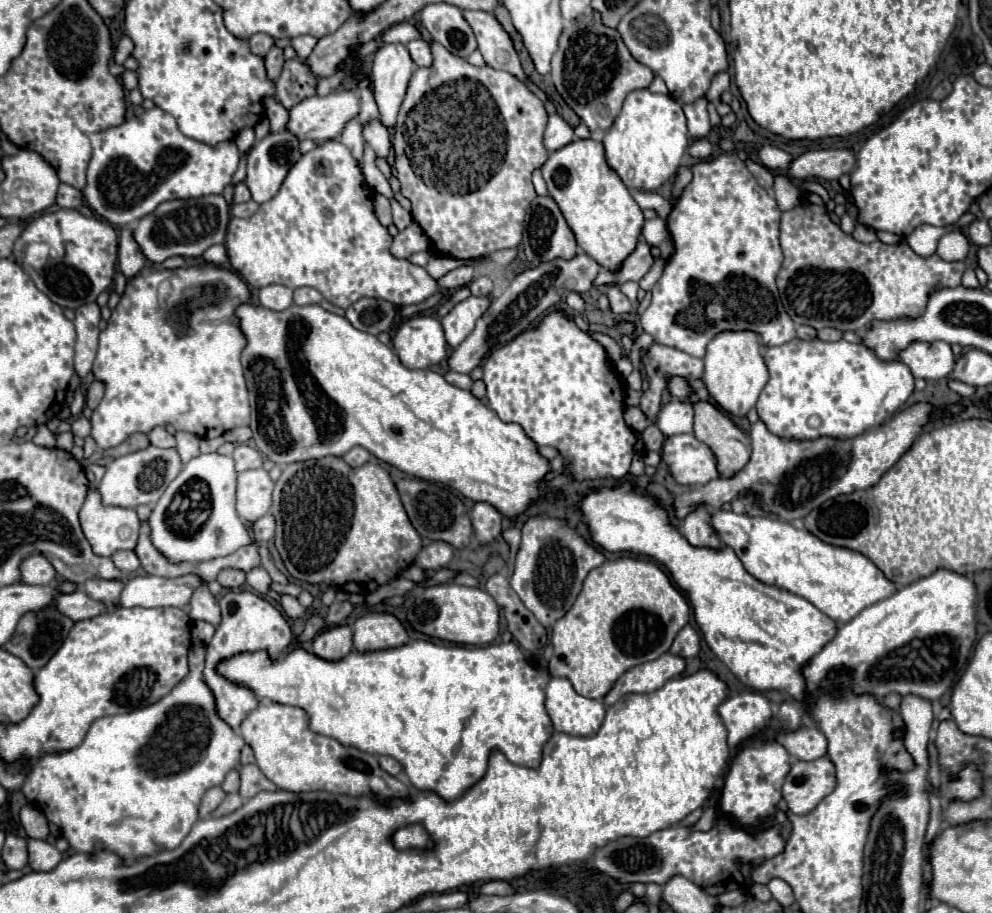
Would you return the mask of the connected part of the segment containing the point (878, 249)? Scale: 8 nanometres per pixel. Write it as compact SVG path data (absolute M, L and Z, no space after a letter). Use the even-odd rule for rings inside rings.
M800 202L796 208L782 214L780 224L780 246L784 252L784 262L778 272L778 290L782 306L796 324L806 324L816 330L820 328L838 328L842 332L864 330L872 320L892 320L900 316L920 316L926 308L928 296L942 286L960 286L962 272L966 270L964 262L944 262L938 254L928 258L916 256L906 242L884 244L880 240L862 244L850 234L842 232L826 212L824 204Z

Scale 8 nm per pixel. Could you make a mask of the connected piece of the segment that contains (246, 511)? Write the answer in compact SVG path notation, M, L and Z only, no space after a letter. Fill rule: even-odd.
M264 468L238 474L236 510L240 518L246 522L256 522L260 516L268 514L272 506L272 488L274 482Z

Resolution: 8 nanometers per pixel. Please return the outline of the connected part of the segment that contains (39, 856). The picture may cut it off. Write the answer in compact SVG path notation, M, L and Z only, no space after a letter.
M28 840L28 854L30 854L28 864L36 872L52 870L62 860L62 854L56 850L56 846L48 844L46 840Z

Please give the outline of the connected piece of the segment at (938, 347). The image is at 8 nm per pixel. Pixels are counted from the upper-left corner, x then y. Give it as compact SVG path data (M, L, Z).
M914 342L900 352L900 360L912 370L914 378L940 380L950 376L954 354L948 342Z

